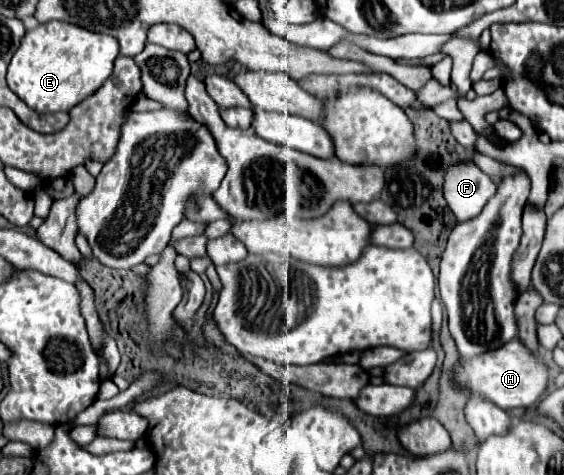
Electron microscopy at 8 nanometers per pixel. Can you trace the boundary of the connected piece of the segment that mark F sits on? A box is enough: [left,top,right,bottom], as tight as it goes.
[444,160,496,222]

